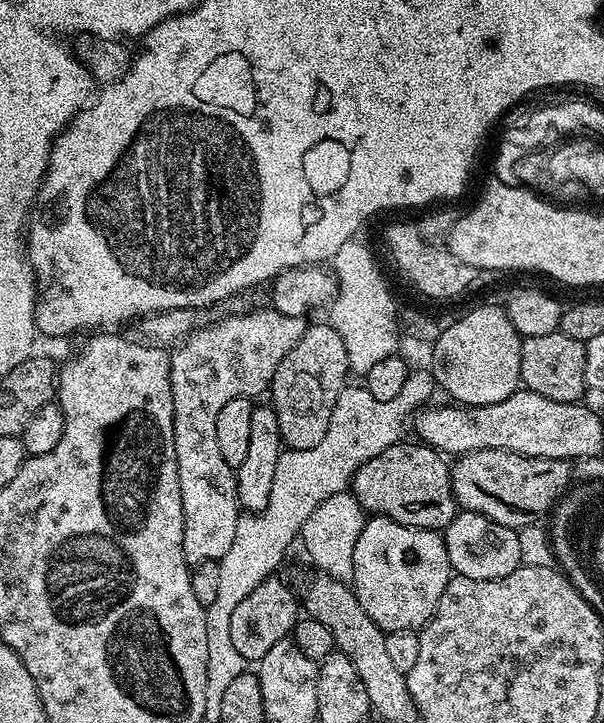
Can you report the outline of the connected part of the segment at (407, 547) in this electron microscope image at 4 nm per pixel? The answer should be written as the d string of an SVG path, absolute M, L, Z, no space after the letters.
M373 515L365 519L362 534L358 534L358 542L354 542L354 574L350 584L362 610L366 610L370 618L374 618L374 622L384 633L394 630L415 632L423 628L435 614L442 598L442 590L446 590L453 575L443 535L431 528L402 526L385 516Z

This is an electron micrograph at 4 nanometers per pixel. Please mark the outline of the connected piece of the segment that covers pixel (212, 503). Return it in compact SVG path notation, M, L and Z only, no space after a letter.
M266 306L266 308L256 308L253 312L236 312L233 316L224 316L221 320L206 325L205 328L197 327L190 335L185 336L179 347L171 353L170 386L174 402L174 454L178 462L178 486L182 490L182 514L184 515L182 550L186 562L190 566L201 564L207 560L220 561L226 554L226 550L230 550L230 546L234 546L234 530L242 515L236 498L236 473L226 462L226 458L222 458L222 450L218 450L218 413L222 411L222 406L226 406L226 402L230 402L234 398L242 398L243 396L256 398L259 392L267 393L274 378L274 370L278 370L278 362L282 362L282 358L286 358L286 354L290 354L290 350L300 341L300 335L304 332L305 327L305 321L301 317L287 316L279 312L276 307Z

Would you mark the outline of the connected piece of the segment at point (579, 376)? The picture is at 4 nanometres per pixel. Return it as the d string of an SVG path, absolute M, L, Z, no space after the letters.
M562 331L523 337L520 346L520 379L523 387L554 402L577 403L586 392L585 341L570 338Z

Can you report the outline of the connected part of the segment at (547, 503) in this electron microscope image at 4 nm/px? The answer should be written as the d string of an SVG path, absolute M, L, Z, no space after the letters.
M505 448L474 450L465 452L451 465L452 493L463 511L477 512L519 530L551 513L556 501L573 483L568 468L571 467L566 460L543 460L541 456L523 456Z

